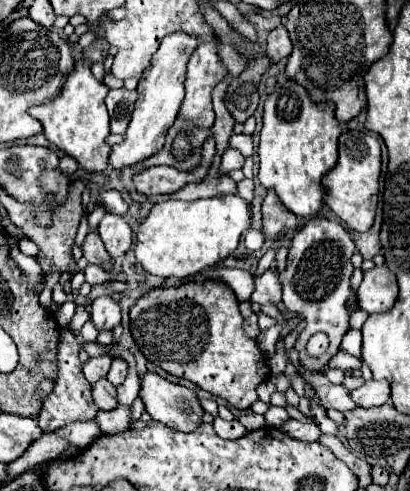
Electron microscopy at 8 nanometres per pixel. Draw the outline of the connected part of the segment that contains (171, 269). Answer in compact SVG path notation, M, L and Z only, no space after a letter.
M226 194L194 202L166 200L154 204L148 218L140 224L134 254L148 274L184 280L232 254L248 228L250 212L240 196Z

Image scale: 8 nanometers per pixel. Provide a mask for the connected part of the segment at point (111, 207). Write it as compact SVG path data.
M106 190L100 194L100 202L106 206L108 212L112 214L124 214L128 210L128 204L124 202L124 198L120 196L120 192L116 190Z

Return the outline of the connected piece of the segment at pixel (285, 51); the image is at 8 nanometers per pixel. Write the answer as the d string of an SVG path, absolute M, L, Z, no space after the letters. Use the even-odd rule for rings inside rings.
M278 26L270 32L268 36L268 46L266 46L266 56L272 60L272 64L280 62L282 58L290 56L292 52L292 42L288 38L288 30L284 26Z

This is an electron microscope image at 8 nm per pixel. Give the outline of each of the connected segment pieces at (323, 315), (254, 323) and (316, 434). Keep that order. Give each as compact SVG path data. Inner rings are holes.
M316 216L310 222L306 222L304 228L298 230L296 236L292 238L288 266L280 274L282 302L286 310L300 312L306 320L306 328L302 330L296 348L300 352L300 362L310 370L320 370L338 352L342 338L350 328L348 324L350 314L346 308L346 300L350 296L350 276L352 276L350 258L354 252L356 246L350 236L350 230L336 220L328 220L322 216ZM316 332L324 332L330 338L330 346L322 356L308 356L306 342Z
M252 314L244 320L243 328L248 337L256 339L259 336L258 317L256 314Z
M292 418L286 424L282 424L280 430L286 432L288 436L292 436L292 438L304 440L304 442L316 442L322 436L322 432L320 432L320 428L316 424L312 424L312 422L298 422L298 420L292 420Z

